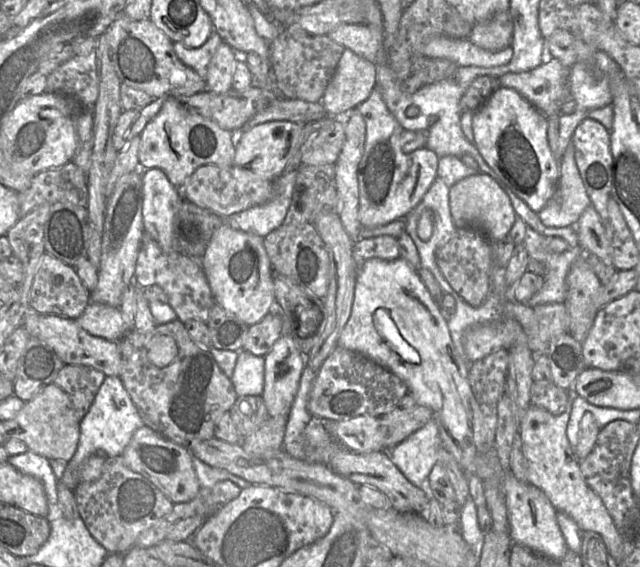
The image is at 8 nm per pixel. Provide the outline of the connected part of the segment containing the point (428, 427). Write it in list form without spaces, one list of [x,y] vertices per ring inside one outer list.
[[[431,419],[388,453],[406,479],[419,488],[438,463],[439,447],[439,428]]]

